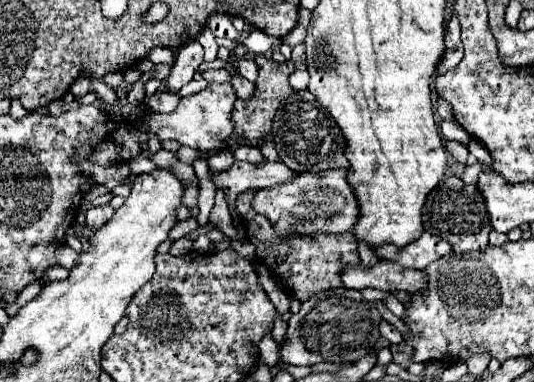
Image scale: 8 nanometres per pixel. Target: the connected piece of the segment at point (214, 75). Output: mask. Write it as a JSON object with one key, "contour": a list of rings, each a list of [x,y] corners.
{"contour":[[[207,69],[207,71],[203,71],[203,79],[215,81],[215,83],[225,83],[225,81],[231,81],[231,73],[227,69]]]}

